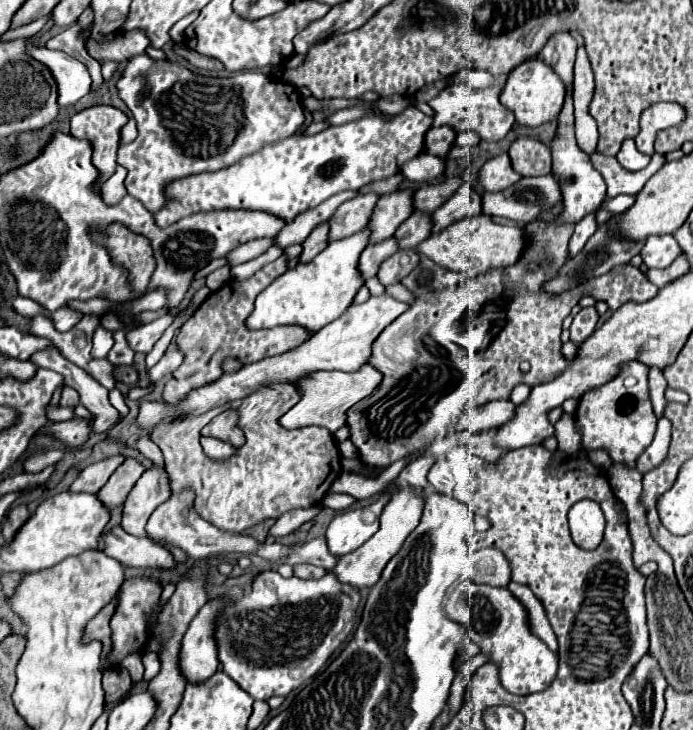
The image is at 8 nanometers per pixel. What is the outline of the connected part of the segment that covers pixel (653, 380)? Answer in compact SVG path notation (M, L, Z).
M649 370L649 390L651 390L651 402L657 418L663 418L663 410L667 406L665 388L667 388L667 380L663 378L663 374L659 370Z

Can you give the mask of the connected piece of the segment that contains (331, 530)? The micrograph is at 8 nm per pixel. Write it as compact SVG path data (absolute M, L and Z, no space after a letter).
M381 492L373 504L335 516L327 528L327 548L331 554L343 556L365 544L379 530L379 516L389 498L389 492Z

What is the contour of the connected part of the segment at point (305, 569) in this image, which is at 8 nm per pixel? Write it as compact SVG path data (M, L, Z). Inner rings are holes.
M299 564L293 568L293 576L301 578L301 580L309 580L309 578L323 578L327 574L327 570L319 568L319 566L311 566L311 564Z

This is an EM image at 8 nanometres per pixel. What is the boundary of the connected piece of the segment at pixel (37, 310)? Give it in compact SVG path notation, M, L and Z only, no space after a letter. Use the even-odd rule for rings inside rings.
M15 296L15 298L11 298L11 302L13 302L15 312L19 312L21 316L29 316L31 318L31 314L47 314L47 310L43 310L41 306L35 306L35 302L31 302L29 298Z

